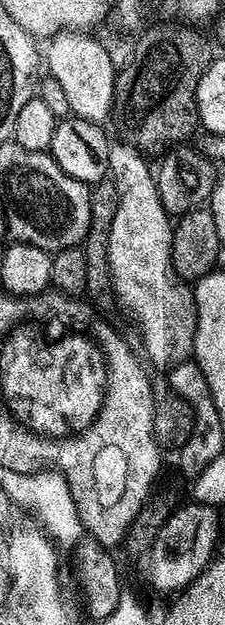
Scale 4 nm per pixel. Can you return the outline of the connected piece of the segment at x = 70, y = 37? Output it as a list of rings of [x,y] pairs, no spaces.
[[[66,30],[63,32],[58,32],[56,36],[50,36],[48,37],[47,43],[49,44],[46,46],[46,48],[43,48],[43,64],[45,67],[45,64],[47,67],[49,67],[49,72],[48,75],[53,79],[55,82],[59,82],[59,86],[61,89],[63,89],[63,94],[67,98],[67,102],[69,103],[69,110],[70,113],[76,119],[79,120],[86,120],[87,122],[91,122],[92,124],[101,126],[104,125],[104,120],[106,119],[107,121],[112,117],[113,114],[113,90],[117,86],[117,73],[118,69],[116,67],[113,68],[113,60],[111,57],[109,57],[109,52],[110,50],[104,43],[101,43],[100,40],[97,39],[97,37],[93,34],[86,34],[84,31],[81,30]]]

